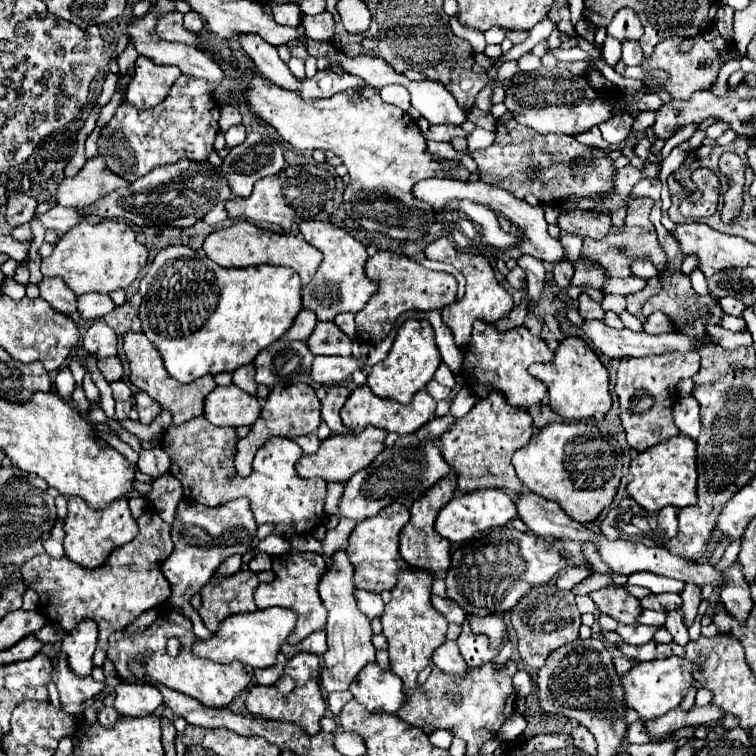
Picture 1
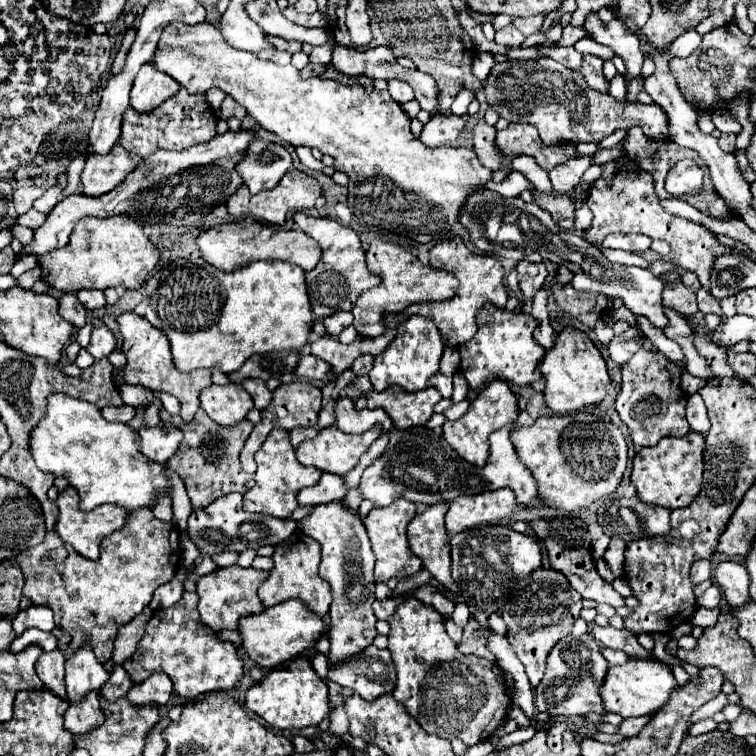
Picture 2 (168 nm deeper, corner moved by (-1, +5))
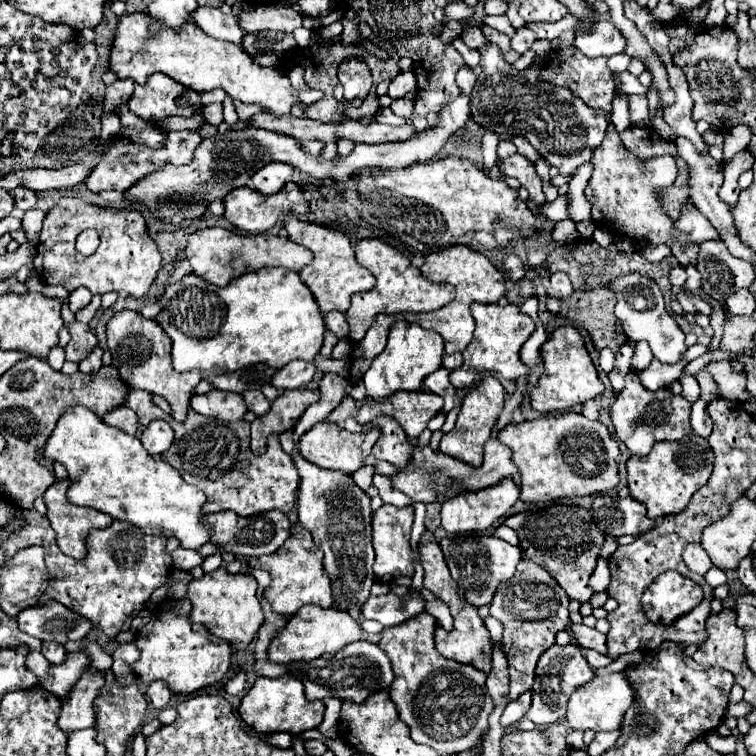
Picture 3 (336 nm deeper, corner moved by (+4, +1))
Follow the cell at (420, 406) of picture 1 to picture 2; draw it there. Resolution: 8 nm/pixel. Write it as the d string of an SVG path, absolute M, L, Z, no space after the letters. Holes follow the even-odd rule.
M389 387L381 393L367 391L361 395L367 409L383 409L389 413L397 429L425 425L433 415L433 405L441 399L435 387L425 387L417 393L405 393L401 387Z

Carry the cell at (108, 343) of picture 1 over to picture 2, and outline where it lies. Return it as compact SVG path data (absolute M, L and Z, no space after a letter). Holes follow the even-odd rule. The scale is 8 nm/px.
M101 325L101 327L95 327L95 329L93 329L93 333L91 333L91 343L89 343L87 351L89 351L95 359L107 357L115 347L117 347L117 339L115 339L115 335L111 333L111 329L109 329L107 325Z

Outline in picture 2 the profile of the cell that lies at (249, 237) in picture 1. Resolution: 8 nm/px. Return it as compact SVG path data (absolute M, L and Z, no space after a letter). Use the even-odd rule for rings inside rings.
M247 217L241 223L227 223L227 225L211 227L203 231L197 237L197 245L201 249L201 257L221 271L235 271L261 259L279 259L279 261L295 263L303 271L311 271L321 259L321 247L309 235L301 231L293 231L293 229L285 231L285 229L261 225L253 221L251 217Z

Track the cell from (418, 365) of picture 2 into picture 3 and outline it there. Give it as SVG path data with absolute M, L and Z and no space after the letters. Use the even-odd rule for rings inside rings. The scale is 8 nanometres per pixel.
M396 321L390 327L386 349L372 361L370 369L364 373L364 385L372 399L390 397L396 391L418 391L420 383L436 369L442 367L444 343L436 331L422 329L416 323Z

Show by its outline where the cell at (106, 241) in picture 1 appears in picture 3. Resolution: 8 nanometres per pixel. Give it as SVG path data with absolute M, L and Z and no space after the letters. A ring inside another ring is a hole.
M64 199L46 213L38 243L38 255L34 259L36 271L48 285L62 285L68 291L86 287L94 295L116 291L136 299L148 293L160 271L160 263L160 251L150 239L148 223L140 211L100 207L82 199ZM88 227L100 233L100 247L94 255L84 257L74 249L74 241L78 233Z

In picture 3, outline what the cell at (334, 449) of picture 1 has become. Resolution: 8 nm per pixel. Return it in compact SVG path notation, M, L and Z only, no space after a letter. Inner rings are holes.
M316 423L310 431L306 431L300 439L300 453L310 463L324 467L324 469L342 469L346 473L354 473L364 465L364 459L370 455L376 439L380 437L380 431L374 429L370 433L348 433L346 429L338 427L336 423Z

